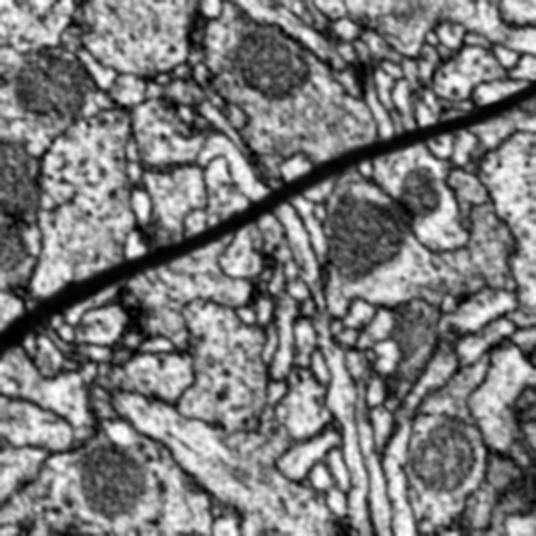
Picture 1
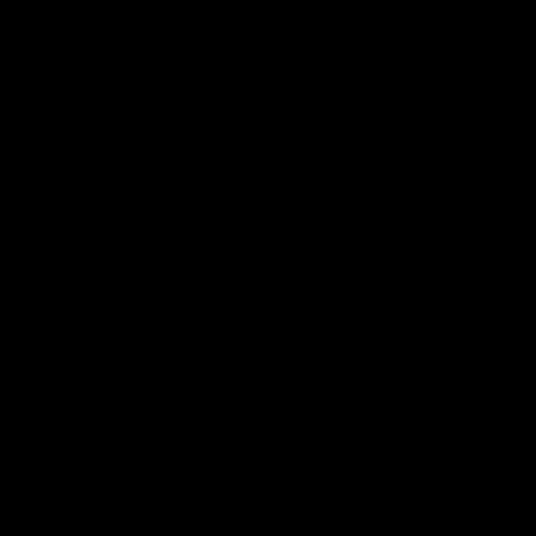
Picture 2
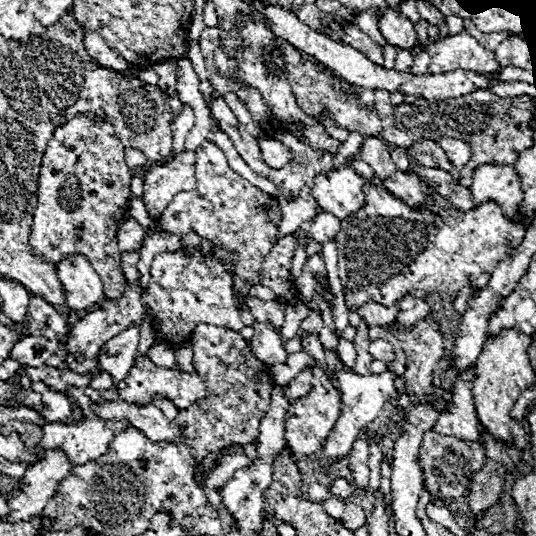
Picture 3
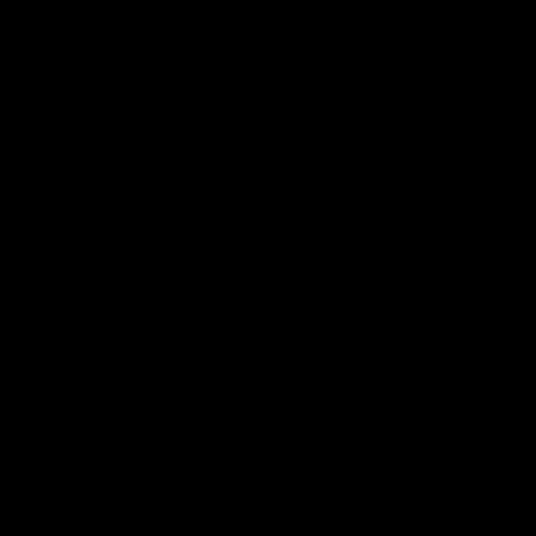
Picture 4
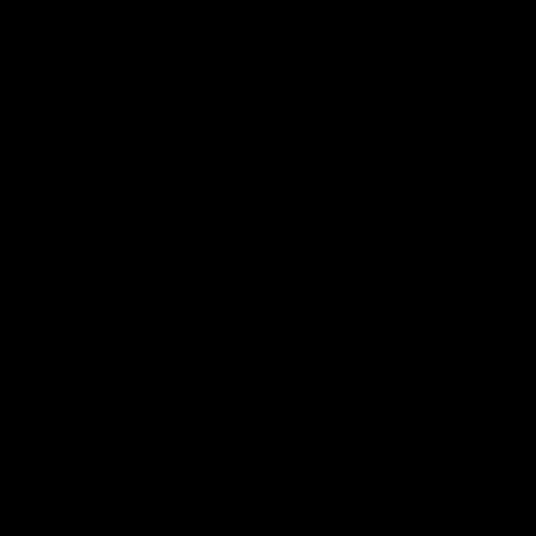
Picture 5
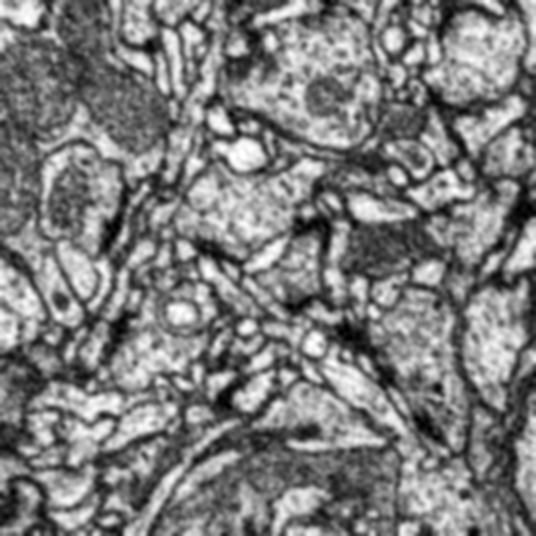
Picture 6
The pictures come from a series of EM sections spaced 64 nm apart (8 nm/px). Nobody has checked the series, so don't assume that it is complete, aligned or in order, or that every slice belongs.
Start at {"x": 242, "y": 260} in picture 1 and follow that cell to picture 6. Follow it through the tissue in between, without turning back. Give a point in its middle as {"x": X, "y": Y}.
{"x": 230, "y": 216}

